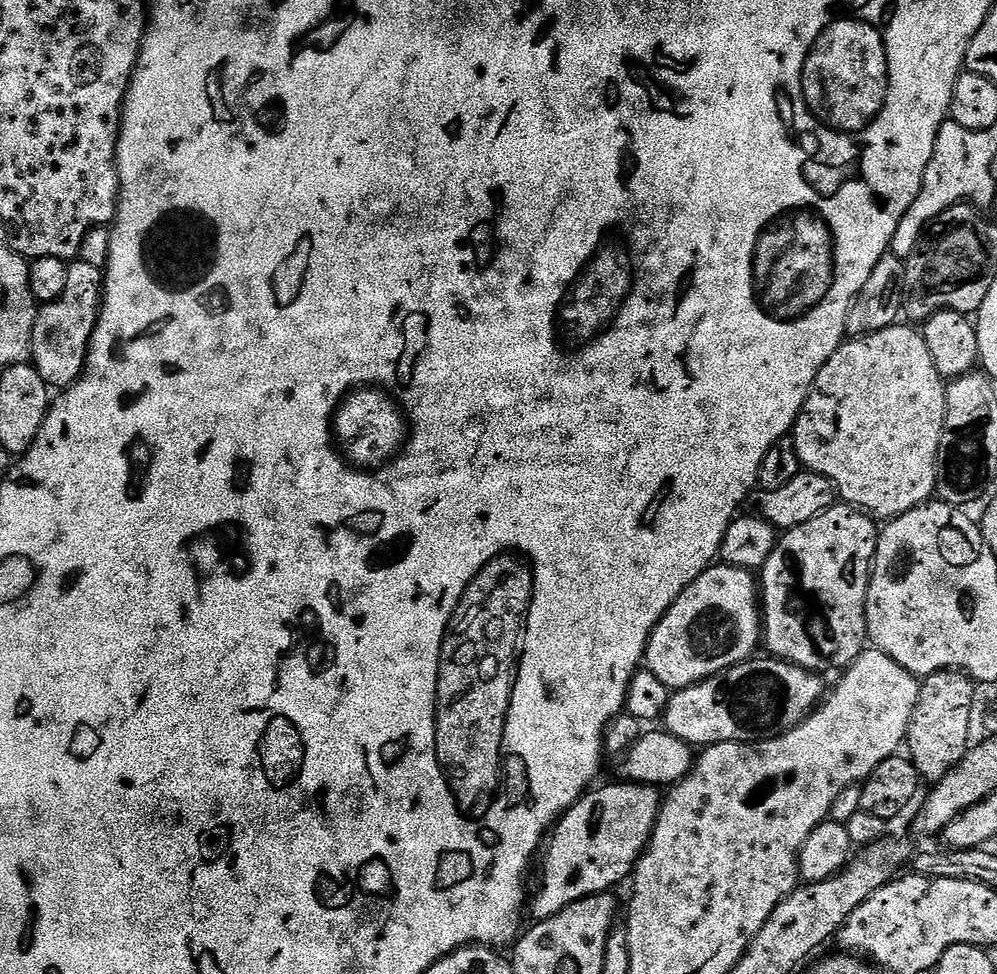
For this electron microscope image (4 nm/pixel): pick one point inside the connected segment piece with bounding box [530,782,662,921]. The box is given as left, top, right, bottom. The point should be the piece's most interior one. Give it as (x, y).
(596, 844)

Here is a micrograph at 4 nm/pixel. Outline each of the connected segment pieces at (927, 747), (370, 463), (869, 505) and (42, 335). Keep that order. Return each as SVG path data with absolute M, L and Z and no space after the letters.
M949 670L923 677L918 690L918 706L914 706L906 737L907 755L918 770L921 781L941 780L968 753L968 735L972 732L972 703L976 700L976 691L977 685L965 672Z
M375 386L358 388L349 392L336 409L334 440L349 464L361 470L383 468L406 443L406 417L389 393Z
M897 322L886 330L841 344L830 362L822 366L794 429L801 465L807 471L825 476L843 503L884 522L933 499L938 442L942 442L946 418L945 377L938 374L923 335L907 326L912 327Z
M77 258L68 264L66 290L62 290L57 300L39 305L34 322L30 363L38 370L38 374L42 374L49 389L66 389L84 375L90 338L100 317L103 298L103 271L98 266L90 266L90 262Z

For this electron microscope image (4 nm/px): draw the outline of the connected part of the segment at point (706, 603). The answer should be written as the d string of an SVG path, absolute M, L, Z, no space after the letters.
M720 562L705 570L670 606L648 640L647 671L658 674L669 690L689 688L735 664L742 664L762 640L762 609L758 603L758 580L747 568L732 568Z

